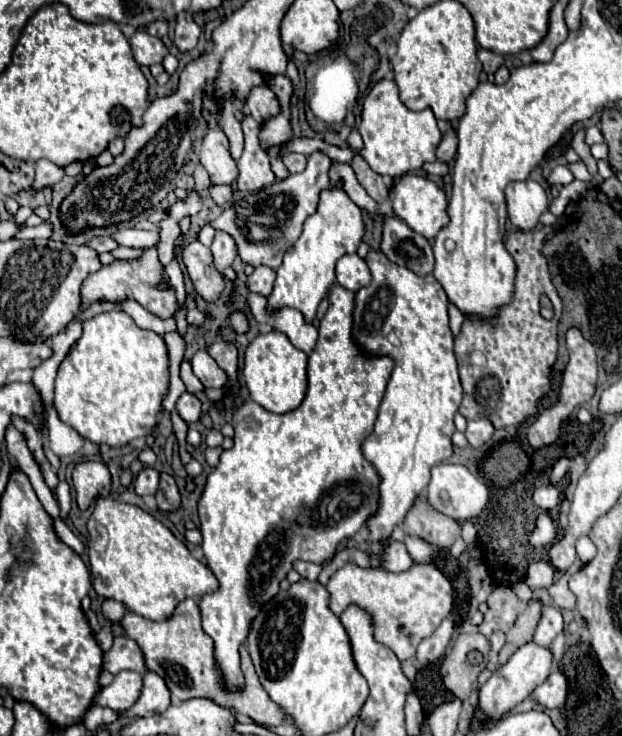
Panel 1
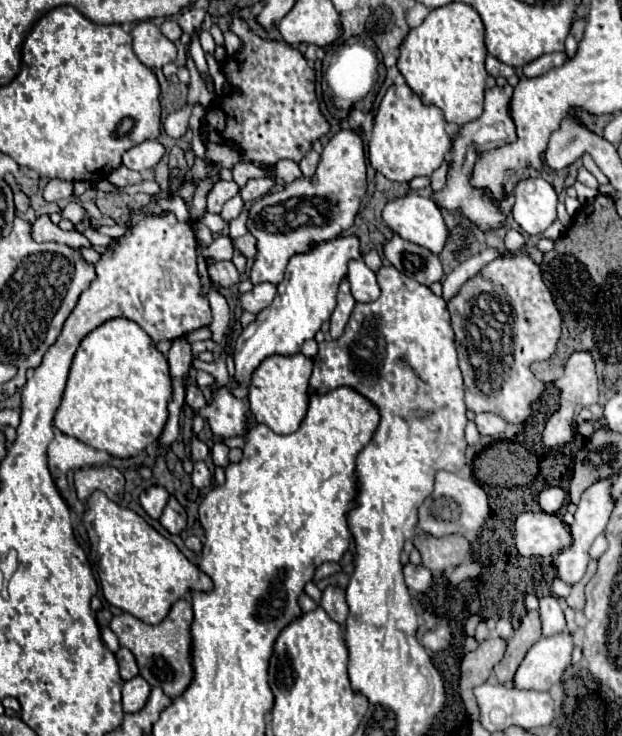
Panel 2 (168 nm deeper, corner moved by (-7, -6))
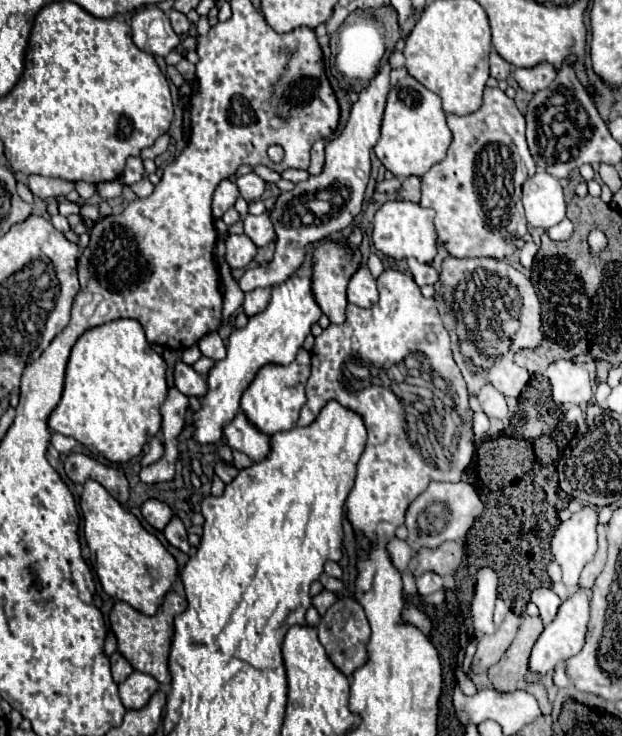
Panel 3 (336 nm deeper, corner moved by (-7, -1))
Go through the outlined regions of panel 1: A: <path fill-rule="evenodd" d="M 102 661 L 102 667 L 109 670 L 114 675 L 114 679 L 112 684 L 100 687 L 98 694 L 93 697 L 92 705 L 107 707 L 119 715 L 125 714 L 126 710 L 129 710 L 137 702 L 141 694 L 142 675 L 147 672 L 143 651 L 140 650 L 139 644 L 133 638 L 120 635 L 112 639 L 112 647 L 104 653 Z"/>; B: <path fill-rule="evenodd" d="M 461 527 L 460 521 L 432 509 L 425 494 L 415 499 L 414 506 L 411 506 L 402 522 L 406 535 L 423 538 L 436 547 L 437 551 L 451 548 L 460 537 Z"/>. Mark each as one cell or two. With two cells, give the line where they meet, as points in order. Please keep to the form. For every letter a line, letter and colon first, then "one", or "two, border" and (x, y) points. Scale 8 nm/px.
A: two, border (142, 674), (132, 669), (121, 669), (114, 675)
B: one

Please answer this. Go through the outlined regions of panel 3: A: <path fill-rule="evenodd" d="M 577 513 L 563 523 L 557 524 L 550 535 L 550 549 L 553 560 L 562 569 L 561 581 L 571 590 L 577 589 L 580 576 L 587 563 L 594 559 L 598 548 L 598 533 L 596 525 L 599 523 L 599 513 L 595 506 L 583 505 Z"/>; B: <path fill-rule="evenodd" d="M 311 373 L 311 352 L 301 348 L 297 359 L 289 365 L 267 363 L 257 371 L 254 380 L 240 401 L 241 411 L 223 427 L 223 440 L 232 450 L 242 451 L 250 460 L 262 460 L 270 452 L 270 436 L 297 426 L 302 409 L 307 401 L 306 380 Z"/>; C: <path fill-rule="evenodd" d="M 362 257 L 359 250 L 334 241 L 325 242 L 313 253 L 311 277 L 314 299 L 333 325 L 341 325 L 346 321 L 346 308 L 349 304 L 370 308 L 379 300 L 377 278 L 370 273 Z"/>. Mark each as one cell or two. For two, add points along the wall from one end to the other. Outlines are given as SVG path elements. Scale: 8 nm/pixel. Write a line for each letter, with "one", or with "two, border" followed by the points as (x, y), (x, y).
A: one
B: two, border (241, 409), (243, 414), (254, 425), (268, 435)
C: two, border (364, 263), (349, 277), (346, 285), (346, 300), (349, 303)

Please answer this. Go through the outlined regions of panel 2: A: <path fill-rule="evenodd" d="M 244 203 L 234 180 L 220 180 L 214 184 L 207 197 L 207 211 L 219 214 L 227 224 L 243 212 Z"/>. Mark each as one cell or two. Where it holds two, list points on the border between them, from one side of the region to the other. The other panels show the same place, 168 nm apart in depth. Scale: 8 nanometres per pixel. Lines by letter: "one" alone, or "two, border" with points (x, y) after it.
A: two, border (238, 195), (232, 196), (221, 207), (219, 214)

